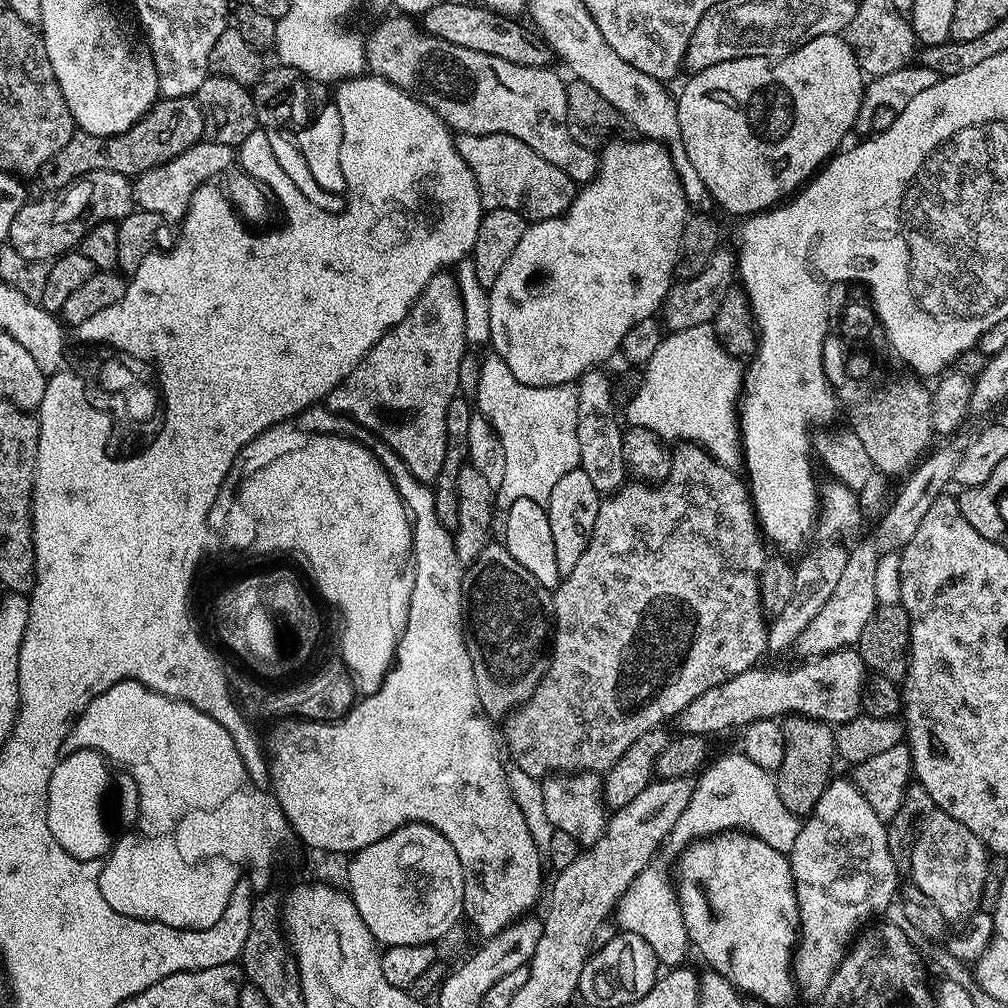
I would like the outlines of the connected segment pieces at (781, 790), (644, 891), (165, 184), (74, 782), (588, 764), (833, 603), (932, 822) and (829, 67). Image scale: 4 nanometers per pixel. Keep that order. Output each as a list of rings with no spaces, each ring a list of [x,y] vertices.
[[[808,716],[787,717],[783,726],[782,766],[774,773],[778,798],[782,798],[782,806],[786,806],[786,810],[801,818],[808,818],[832,778],[830,770],[833,762],[836,762],[835,733],[831,725],[821,720],[812,720]]]
[[[649,866],[634,878],[634,882],[622,894],[614,909],[614,921],[621,933],[629,932],[642,938],[654,950],[657,961],[665,966],[680,966],[684,955],[690,952],[686,922],[682,918],[680,900],[676,897],[673,881],[657,866]]]
[[[204,139],[178,158],[174,158],[162,166],[154,166],[141,176],[135,177],[135,207],[145,212],[158,214],[165,221],[183,221],[192,201],[192,195],[204,184],[217,179],[227,167],[235,163],[235,160],[236,152],[233,147]]]
[[[80,772],[80,776],[51,775],[50,790],[47,792],[50,832],[58,844],[81,863],[103,859],[111,849],[110,830],[104,812],[110,786],[112,776],[92,776],[92,772]]]
[[[684,442],[675,453],[671,453],[672,472],[667,480],[653,486],[648,482],[628,482],[623,488],[601,499],[598,518],[594,518],[594,534],[586,546],[586,554],[578,558],[578,566],[561,579],[552,597],[551,615],[554,617],[554,635],[550,640],[550,659],[548,670],[534,694],[520,705],[511,716],[503,721],[502,736],[508,739],[506,752],[511,763],[526,770],[535,780],[543,781],[549,774],[575,774],[578,772],[607,773],[642,738],[642,734],[653,732],[668,720],[679,715],[698,694],[717,688],[722,682],[742,674],[747,668],[761,663],[760,655],[768,652],[768,624],[766,613],[760,601],[760,572],[766,561],[766,540],[756,519],[756,509],[743,479],[735,475],[733,469],[717,460],[691,442]]]
[[[960,435],[945,439],[941,448],[929,451],[920,463],[907,473],[903,481],[905,484],[901,486],[896,501],[894,496],[892,506],[890,504],[883,513],[884,521],[876,532],[876,544],[880,549],[876,549],[872,544],[860,544],[849,551],[848,565],[846,570],[842,570],[842,578],[838,578],[838,586],[834,586],[830,594],[830,602],[826,602],[826,606],[822,606],[822,610],[814,614],[814,618],[810,618],[810,626],[806,626],[806,630],[794,645],[795,651],[801,652],[801,657],[824,656],[828,652],[836,652],[839,648],[859,645],[862,630],[866,630],[866,622],[870,622],[874,610],[878,607],[874,594],[874,574],[878,572],[881,550],[891,546],[903,546],[907,540],[914,538],[914,530],[918,530],[922,518],[926,518],[926,510],[930,510],[930,506],[945,495],[947,488],[944,487],[953,483],[952,475],[958,466],[958,458],[962,458],[968,445],[969,437]]]
[[[933,810],[920,825],[912,844],[910,875],[916,879],[913,880],[915,888],[922,890],[922,894],[942,910],[945,921],[967,921],[975,917],[980,908],[989,859],[988,849],[962,822],[950,818],[950,814]]]
[[[840,34],[814,38],[800,48],[794,49],[788,56],[783,56],[775,62],[762,57],[734,58],[732,61],[710,65],[701,72],[693,72],[687,78],[689,80],[685,82],[684,89],[678,92],[676,96],[680,141],[686,150],[686,158],[690,158],[694,170],[698,170],[698,178],[704,184],[705,193],[709,197],[713,196],[726,211],[733,212],[734,215],[740,216],[739,218],[747,218],[757,212],[765,211],[787,201],[801,185],[812,179],[821,165],[836,155],[838,149],[845,143],[845,141],[843,142],[844,135],[847,132],[851,133],[855,129],[866,83],[866,77],[860,71],[858,62],[852,53],[852,47],[848,45],[847,39]]]

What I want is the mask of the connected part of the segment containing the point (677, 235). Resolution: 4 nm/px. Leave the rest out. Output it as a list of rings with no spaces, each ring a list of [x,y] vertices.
[[[616,140],[605,143],[598,152],[598,167],[594,179],[588,181],[577,191],[563,216],[555,216],[549,220],[537,220],[529,223],[526,234],[514,246],[514,254],[510,254],[510,262],[502,266],[502,274],[498,274],[498,282],[490,289],[488,296],[490,302],[490,348],[495,355],[510,366],[510,374],[518,378],[526,386],[545,388],[559,384],[572,384],[589,370],[599,369],[613,355],[619,353],[622,338],[626,338],[630,326],[643,320],[651,320],[663,309],[664,299],[674,283],[676,261],[681,259],[684,242],[684,224],[690,215],[690,202],[685,198],[682,182],[672,165],[672,159],[667,147],[656,140]]]

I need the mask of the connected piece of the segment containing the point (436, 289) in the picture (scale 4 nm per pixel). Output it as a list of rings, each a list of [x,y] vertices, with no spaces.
[[[447,271],[439,272],[434,278],[430,278],[430,282],[426,286],[426,290],[422,290],[422,294],[416,301],[412,303],[412,309],[406,314],[406,318],[398,326],[394,326],[388,331],[383,338],[380,339],[374,347],[368,351],[362,358],[362,362],[353,370],[344,382],[340,384],[328,396],[326,401],[327,407],[335,413],[341,413],[351,420],[355,420],[368,432],[372,432],[376,437],[383,440],[386,447],[394,454],[398,454],[401,462],[408,467],[410,474],[414,474],[414,478],[425,482],[435,482],[440,476],[440,471],[444,465],[444,459],[448,453],[448,435],[446,434],[446,406],[450,406],[450,402],[461,391],[459,382],[459,366],[466,358],[466,326],[463,322],[463,304],[459,294],[459,286],[456,284],[455,275],[449,274]]]

